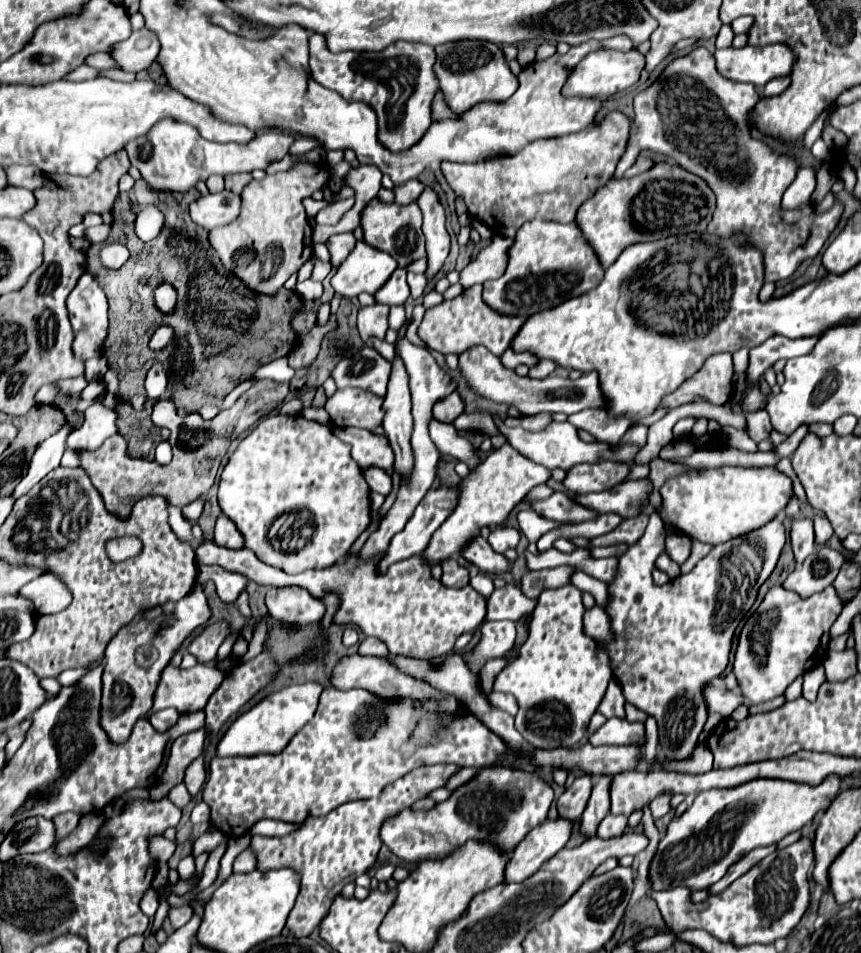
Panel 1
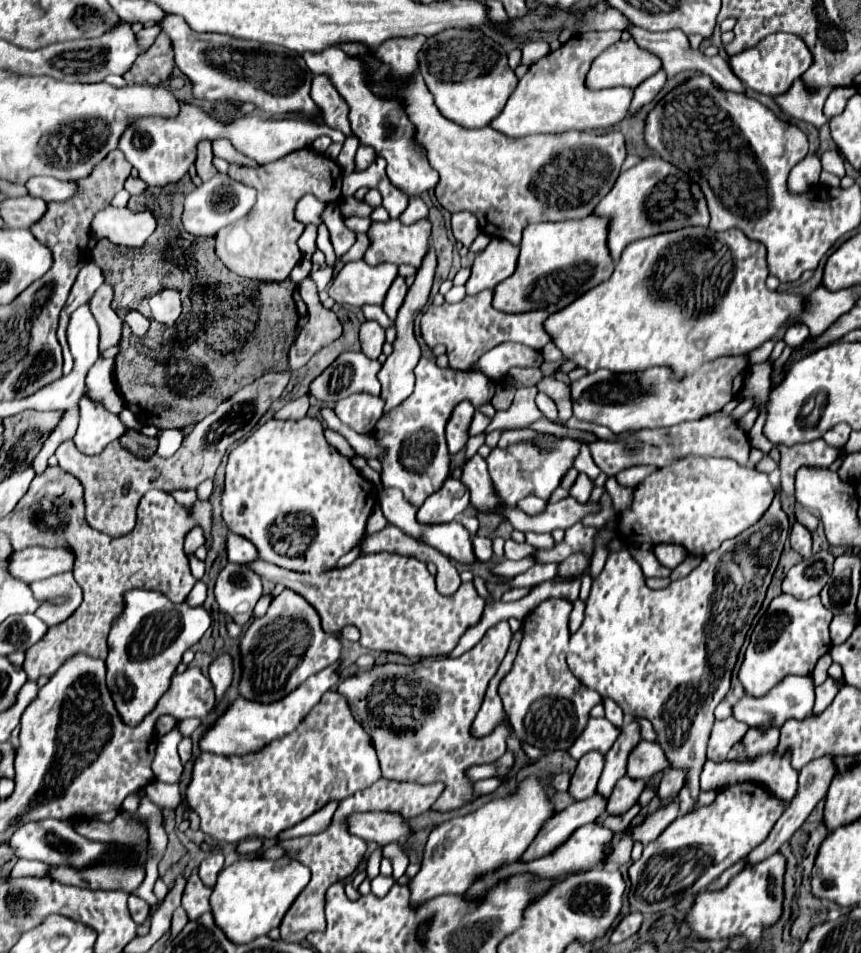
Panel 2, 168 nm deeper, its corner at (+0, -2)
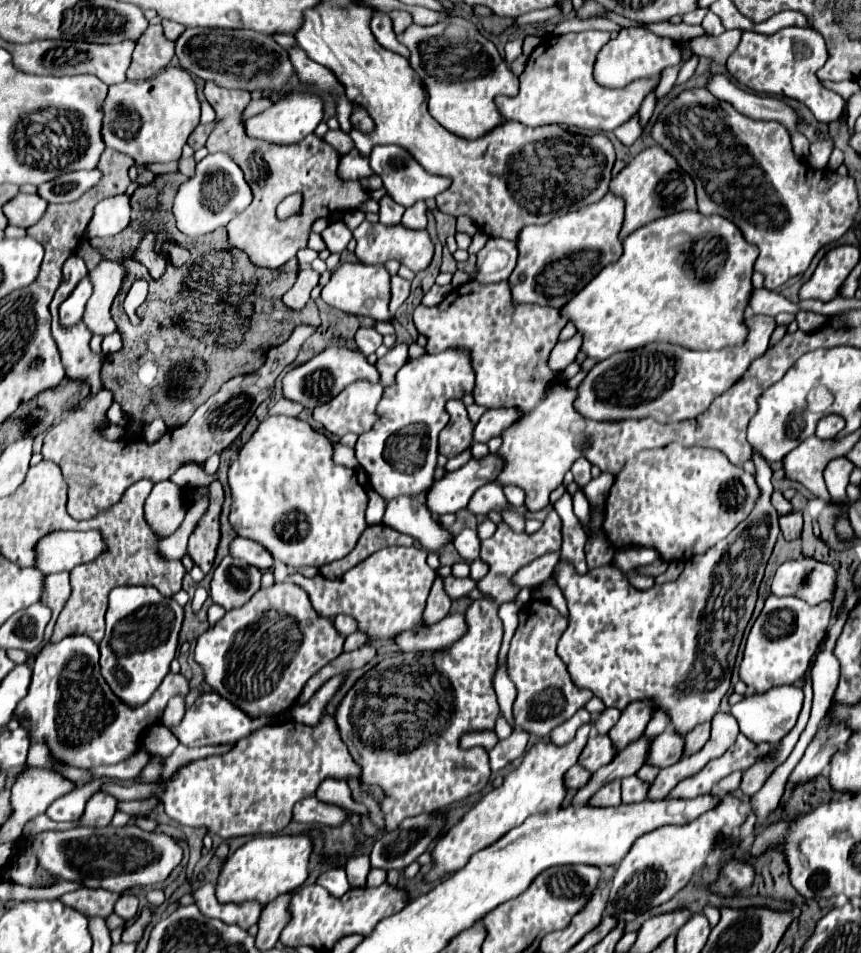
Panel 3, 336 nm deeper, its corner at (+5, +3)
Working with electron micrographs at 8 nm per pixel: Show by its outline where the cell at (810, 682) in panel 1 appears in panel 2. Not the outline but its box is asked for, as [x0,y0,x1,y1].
[733,676,815,732]

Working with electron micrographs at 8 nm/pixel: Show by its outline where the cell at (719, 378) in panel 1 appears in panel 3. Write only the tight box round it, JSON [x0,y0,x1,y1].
[574,313,776,423]

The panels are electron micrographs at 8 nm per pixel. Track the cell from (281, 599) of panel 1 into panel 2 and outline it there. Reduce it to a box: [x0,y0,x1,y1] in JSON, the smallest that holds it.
[239,590,341,702]

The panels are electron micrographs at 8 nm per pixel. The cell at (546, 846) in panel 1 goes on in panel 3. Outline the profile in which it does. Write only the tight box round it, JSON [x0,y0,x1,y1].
[572,737,650,805]

